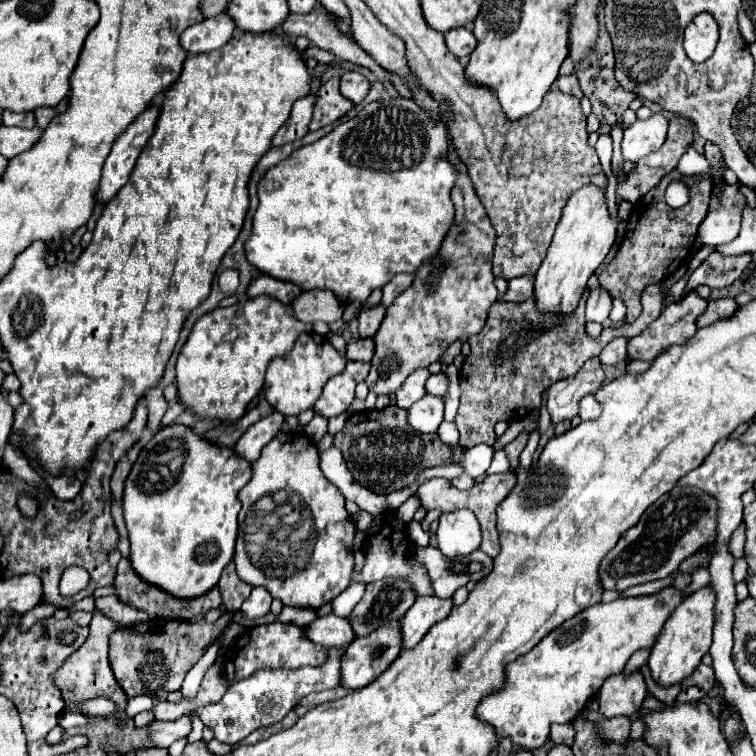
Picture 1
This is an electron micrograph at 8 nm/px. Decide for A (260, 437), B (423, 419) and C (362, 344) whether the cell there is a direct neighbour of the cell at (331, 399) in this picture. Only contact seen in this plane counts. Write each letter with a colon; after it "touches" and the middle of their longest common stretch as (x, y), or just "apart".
A: apart
B: apart
C: touches (359, 360)

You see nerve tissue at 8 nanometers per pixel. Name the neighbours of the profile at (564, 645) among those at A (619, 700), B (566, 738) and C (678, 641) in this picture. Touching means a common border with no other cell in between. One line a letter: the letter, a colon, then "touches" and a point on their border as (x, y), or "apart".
A: touches (604, 680)
B: touches (557, 723)
C: touches (665, 621)

